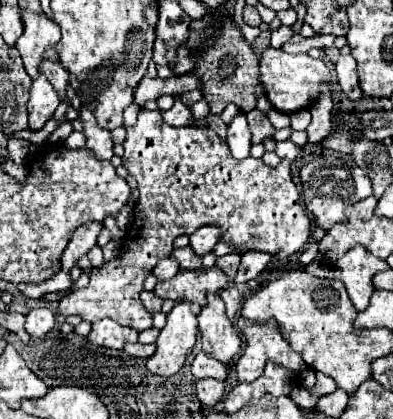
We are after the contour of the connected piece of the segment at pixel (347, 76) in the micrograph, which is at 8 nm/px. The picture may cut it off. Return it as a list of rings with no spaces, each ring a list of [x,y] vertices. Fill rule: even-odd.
[[[341,55],[337,65],[335,65],[335,71],[337,71],[337,83],[341,87],[341,91],[351,99],[351,101],[357,101],[361,99],[361,89],[359,89],[359,81],[357,81],[357,65],[355,65],[355,59],[351,55]]]

